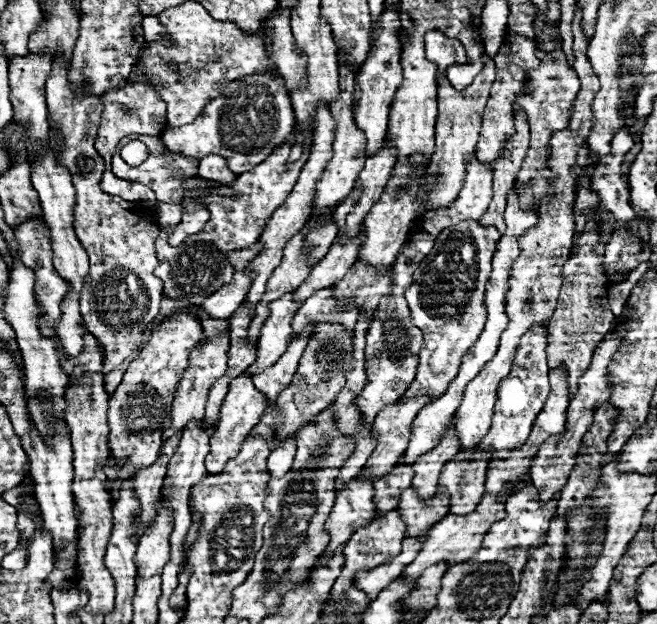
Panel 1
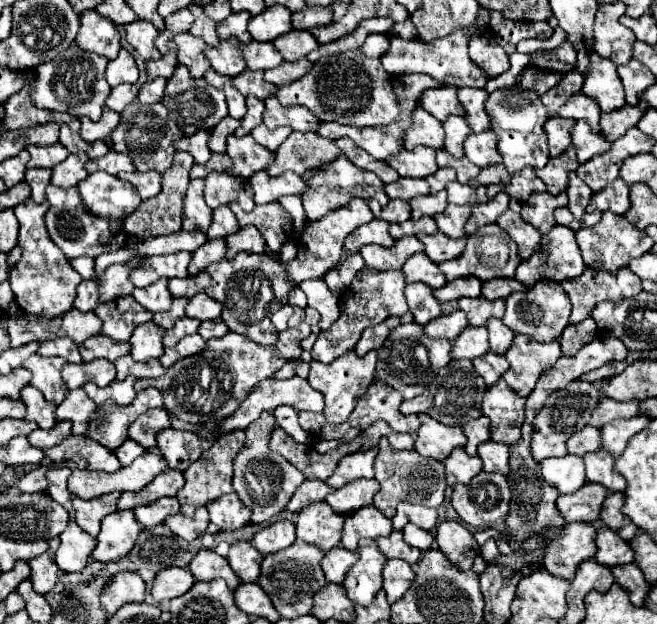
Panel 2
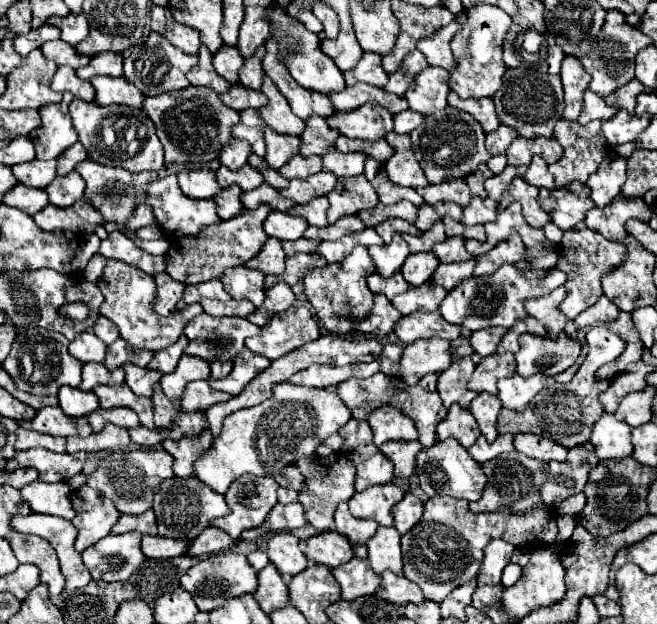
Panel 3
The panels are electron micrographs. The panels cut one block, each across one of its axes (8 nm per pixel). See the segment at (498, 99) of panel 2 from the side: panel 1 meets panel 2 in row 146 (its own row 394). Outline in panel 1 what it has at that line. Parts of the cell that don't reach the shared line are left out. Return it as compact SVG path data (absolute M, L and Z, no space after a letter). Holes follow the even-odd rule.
M532 326L520 342L520 348L514 358L514 366L510 374L500 382L498 386L498 400L492 416L492 428L488 434L482 438L478 444L482 450L492 448L494 456L498 450L516 450L524 444L528 438L532 424L540 410L544 408L544 402L550 392L550 382L548 382L548 360L546 360L546 348L548 348L548 336L544 326Z

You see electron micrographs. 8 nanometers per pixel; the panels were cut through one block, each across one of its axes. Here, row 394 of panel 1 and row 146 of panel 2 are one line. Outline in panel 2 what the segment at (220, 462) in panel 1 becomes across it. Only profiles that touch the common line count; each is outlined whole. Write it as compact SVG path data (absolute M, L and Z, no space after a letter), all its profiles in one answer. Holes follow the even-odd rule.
M228 136L226 152L232 158L232 168L228 172L240 178L250 178L250 174L264 170L274 160L274 152L268 152L268 148L260 148L260 144L252 140L252 136Z

